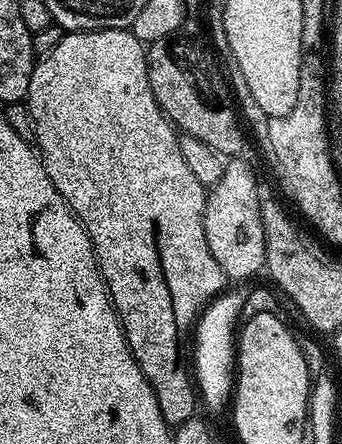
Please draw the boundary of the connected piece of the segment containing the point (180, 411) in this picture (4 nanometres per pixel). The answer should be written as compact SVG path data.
M98 28L95 32L65 31L63 38L54 46L54 50L43 53L33 63L30 74L30 86L26 103L34 118L36 127L35 147L44 164L50 182L54 182L54 190L62 194L68 204L68 209L76 215L77 220L84 225L96 255L96 263L100 265L100 275L108 285L108 294L112 297L112 306L120 318L120 326L124 329L124 337L128 339L128 349L138 362L142 374L150 382L154 394L158 398L158 410L162 410L162 418L169 426L179 426L182 422L193 419L197 415L198 391L190 371L190 360L184 357L184 348L180 345L180 332L191 333L194 322L200 319L201 313L226 288L224 271L214 262L214 254L210 254L210 246L206 246L206 230L204 229L204 202L206 188L194 178L192 171L186 167L180 149L180 136L177 129L164 117L164 111L158 106L148 81L148 53L145 45L140 43L127 28Z

